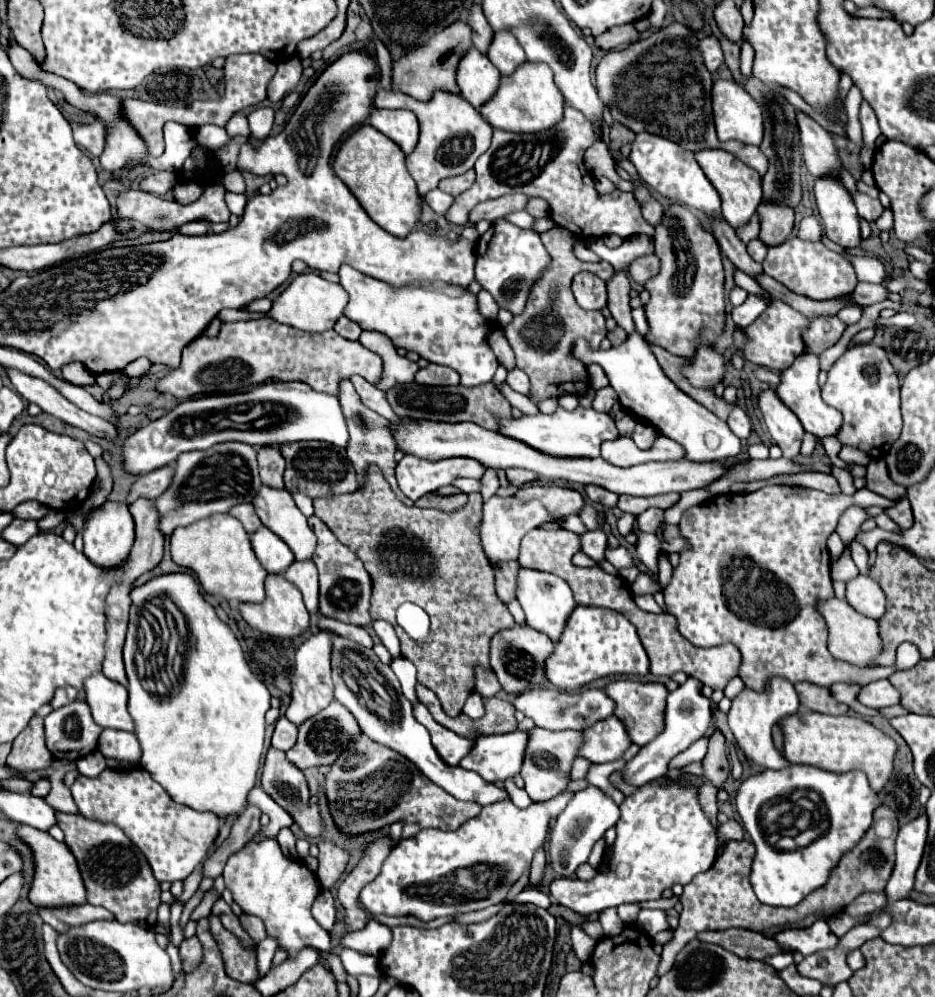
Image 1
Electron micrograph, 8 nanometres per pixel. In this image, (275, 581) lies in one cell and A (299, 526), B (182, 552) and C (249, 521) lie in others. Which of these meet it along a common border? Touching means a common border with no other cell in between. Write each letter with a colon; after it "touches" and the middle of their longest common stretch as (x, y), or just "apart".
A: apart
B: touches (264, 597)
C: apart

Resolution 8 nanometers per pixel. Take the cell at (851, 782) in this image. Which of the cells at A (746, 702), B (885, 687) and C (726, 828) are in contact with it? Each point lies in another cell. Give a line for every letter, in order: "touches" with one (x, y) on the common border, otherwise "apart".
A: touches (777, 769)
B: apart
C: touches (743, 829)

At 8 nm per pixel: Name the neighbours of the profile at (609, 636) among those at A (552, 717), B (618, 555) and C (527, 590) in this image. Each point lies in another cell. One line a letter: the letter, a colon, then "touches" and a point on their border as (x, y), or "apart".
A: touches (566, 689)
B: apart
C: touches (565, 622)

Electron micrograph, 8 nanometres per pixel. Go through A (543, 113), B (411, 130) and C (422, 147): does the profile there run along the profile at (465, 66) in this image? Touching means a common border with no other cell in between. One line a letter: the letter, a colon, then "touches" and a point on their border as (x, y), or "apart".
A: touches (493, 94)
B: apart
C: touches (468, 101)

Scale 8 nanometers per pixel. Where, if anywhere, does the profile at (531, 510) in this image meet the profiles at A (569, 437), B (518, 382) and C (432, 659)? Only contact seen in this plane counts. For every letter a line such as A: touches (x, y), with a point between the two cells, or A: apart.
A: apart
B: apart
C: touches (479, 534)

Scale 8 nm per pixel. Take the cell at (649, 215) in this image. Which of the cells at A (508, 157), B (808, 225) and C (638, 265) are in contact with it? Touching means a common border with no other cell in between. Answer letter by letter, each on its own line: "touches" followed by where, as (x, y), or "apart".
A: touches (641, 211)
B: apart
C: apart

